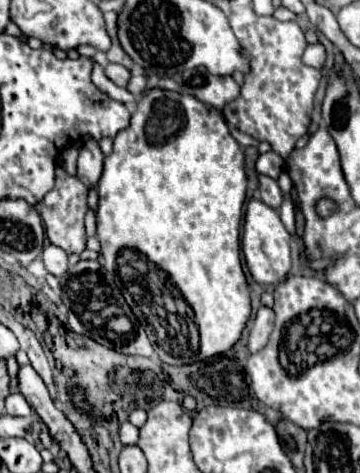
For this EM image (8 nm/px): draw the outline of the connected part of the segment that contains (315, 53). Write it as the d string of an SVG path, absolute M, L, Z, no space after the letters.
M311 44L311 46L307 46L307 50L303 54L303 62L307 66L313 66L313 68L321 70L323 64L325 64L325 56L327 56L327 52L325 52L323 44Z

